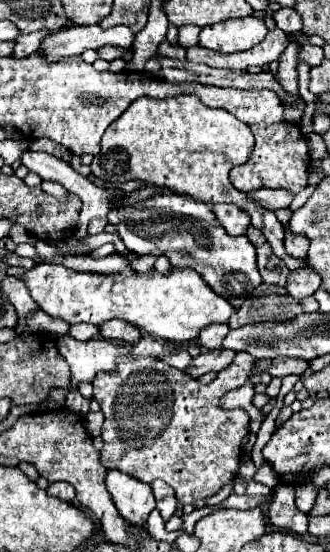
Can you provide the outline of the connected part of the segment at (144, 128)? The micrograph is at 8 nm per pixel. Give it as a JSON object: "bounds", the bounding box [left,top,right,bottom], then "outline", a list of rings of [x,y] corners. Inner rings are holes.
{"bounds":[91,96,309,270],"outline":[[[177,96],[165,100],[139,98],[105,130],[101,152],[93,158],[91,172],[105,182],[139,180],[143,184],[169,188],[205,204],[237,204],[251,216],[251,224],[263,232],[273,252],[287,264],[289,270],[305,268],[309,262],[295,260],[285,252],[285,228],[275,214],[259,204],[251,204],[247,196],[229,182],[229,170],[245,164],[251,152],[253,134],[249,126],[225,110],[203,106],[197,96]]]}

